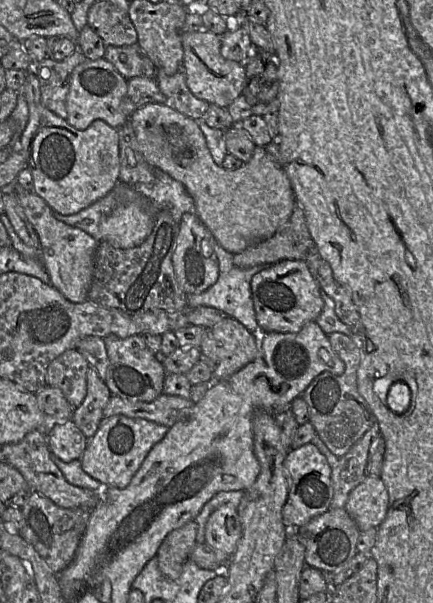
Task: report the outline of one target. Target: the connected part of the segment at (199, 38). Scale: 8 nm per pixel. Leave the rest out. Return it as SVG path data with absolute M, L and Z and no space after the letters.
M210 30L185 31L181 38L184 52L182 70L190 92L209 104L228 107L242 94L246 77L244 63L225 59L220 53L221 36Z

